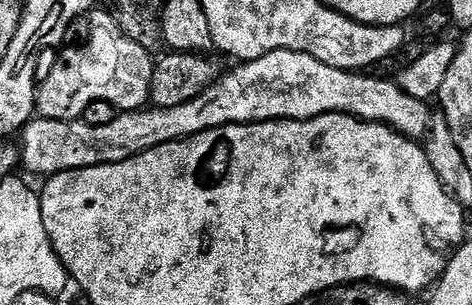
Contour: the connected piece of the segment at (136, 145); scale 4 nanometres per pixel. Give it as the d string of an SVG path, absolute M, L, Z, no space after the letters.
M272 51L261 59L240 62L232 67L229 74L221 73L198 97L182 103L180 107L120 112L108 124L97 126L53 116L33 117L22 131L24 143L18 146L23 169L32 174L51 176L67 170L121 162L155 146L179 142L204 130L243 126L250 122L275 122L277 118L301 122L323 114L348 114L365 122L382 122L409 136L423 135L428 128L430 106L427 101L407 95L395 81L370 78L366 72L332 68L306 51Z

